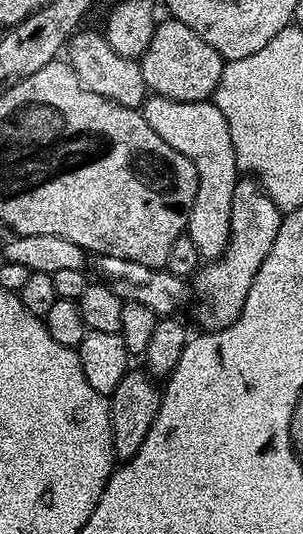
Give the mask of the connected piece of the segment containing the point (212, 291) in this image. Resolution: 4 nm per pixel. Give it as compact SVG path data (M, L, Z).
M247 176L237 177L234 184L234 204L230 204L230 240L224 253L218 258L211 259L207 264L201 265L200 269L194 275L194 298L200 303L196 306L196 314L200 317L200 322L212 332L218 332L223 326L228 326L244 311L246 296L254 284L254 276L262 268L262 260L274 248L274 240L278 240L278 228L282 221L282 211L274 204L272 197L264 191L255 177Z

